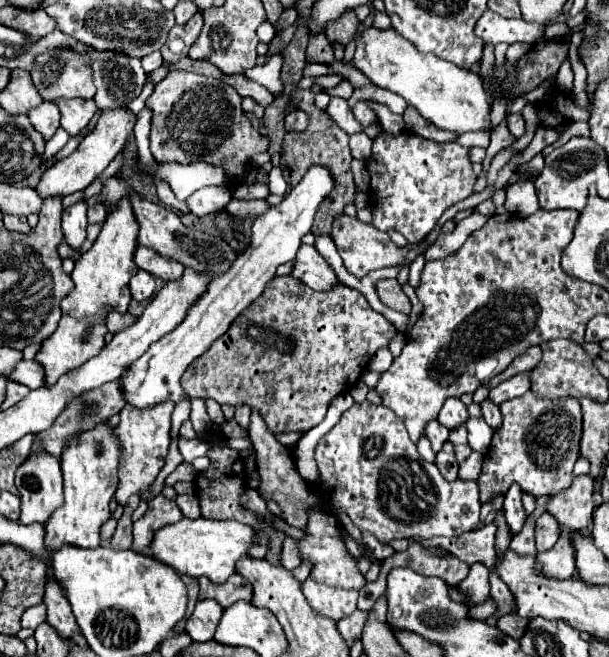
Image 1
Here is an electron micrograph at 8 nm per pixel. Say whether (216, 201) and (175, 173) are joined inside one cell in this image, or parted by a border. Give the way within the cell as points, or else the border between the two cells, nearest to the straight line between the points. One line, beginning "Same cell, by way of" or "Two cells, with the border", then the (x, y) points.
Two cells, with the border (185, 201), (192, 194), (194, 194), (196, 190), (200, 190), (200, 188), (203, 187), (229, 187)

